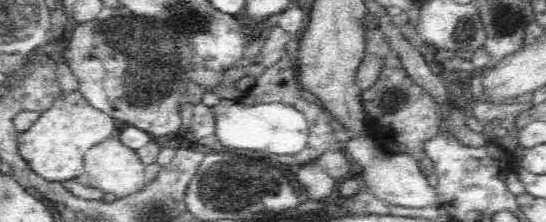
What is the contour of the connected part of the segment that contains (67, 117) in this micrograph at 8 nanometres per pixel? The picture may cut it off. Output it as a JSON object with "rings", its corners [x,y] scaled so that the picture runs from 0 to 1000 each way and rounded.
{"rings":[[[112,419],[84,505],[35,608],[33,680],[68,793],[90,815],[115,820],[154,775],[154,694],[178,644],[205,613],[211,536],[170,486],[147,419]]]}

